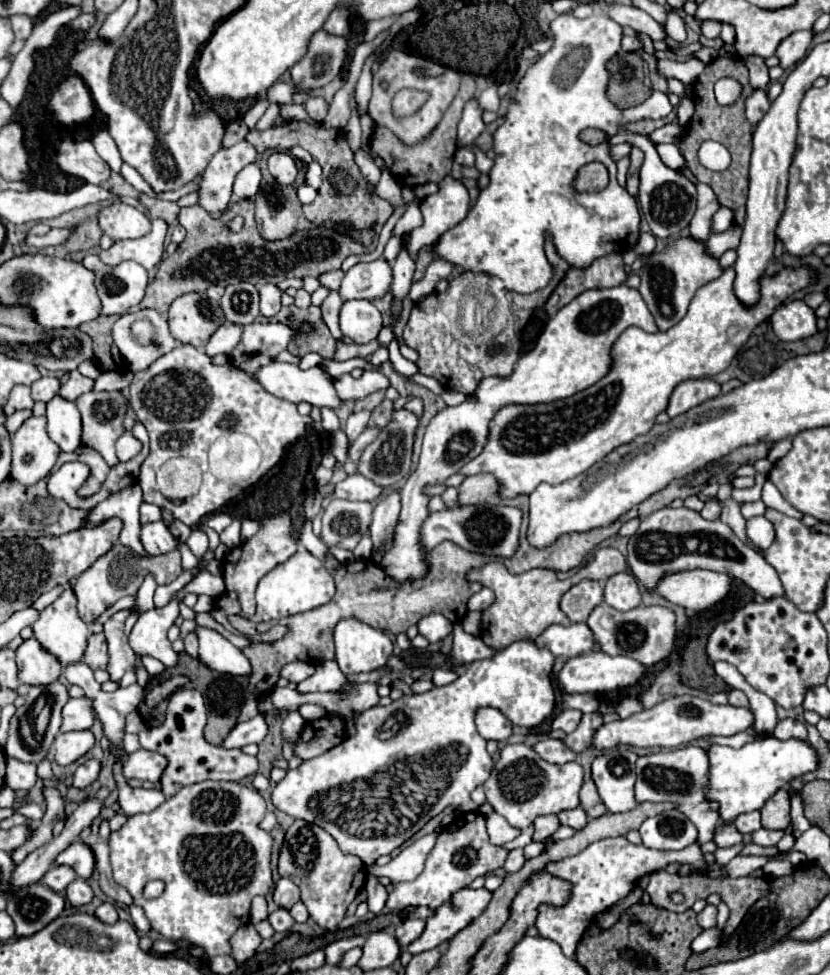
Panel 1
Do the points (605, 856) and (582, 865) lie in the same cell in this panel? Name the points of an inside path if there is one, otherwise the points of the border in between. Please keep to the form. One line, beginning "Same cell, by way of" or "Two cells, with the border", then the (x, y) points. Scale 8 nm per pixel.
Same cell, by way of (593, 856)

